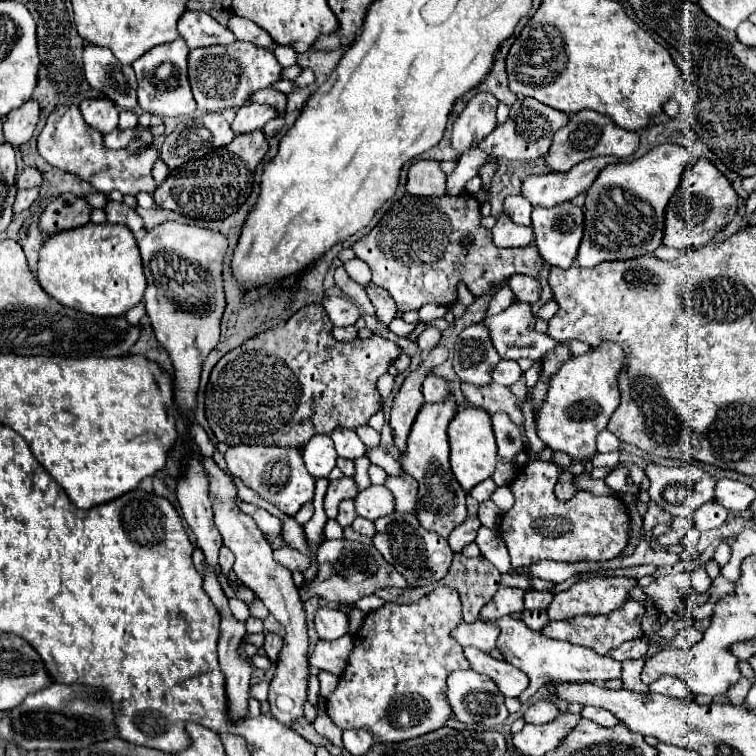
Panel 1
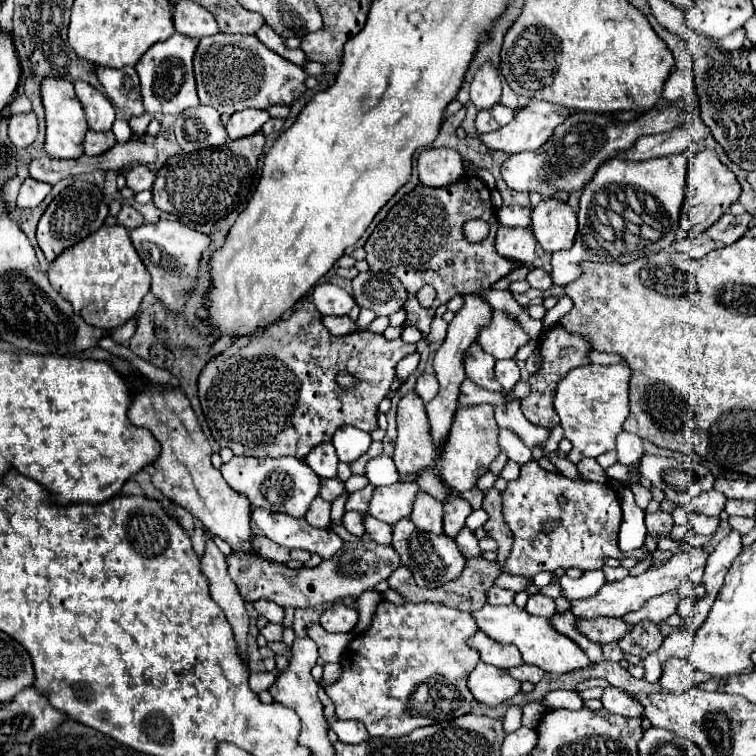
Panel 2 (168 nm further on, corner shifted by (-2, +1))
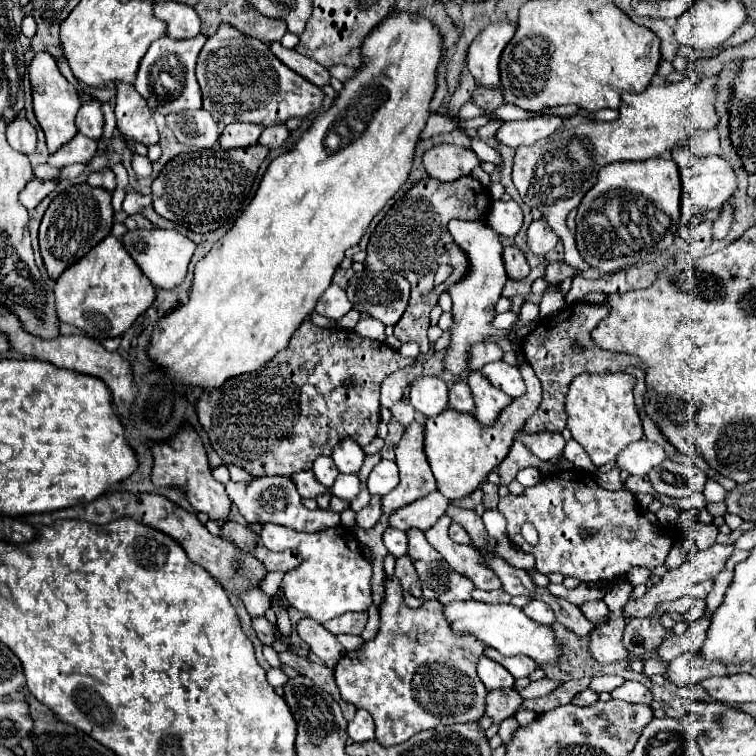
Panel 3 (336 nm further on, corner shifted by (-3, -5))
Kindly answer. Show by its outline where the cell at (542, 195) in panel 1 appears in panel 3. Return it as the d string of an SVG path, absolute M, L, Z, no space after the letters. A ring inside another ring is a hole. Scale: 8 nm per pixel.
M716 129L706 131L696 130L696 133L690 139L682 141L678 145L690 145L692 147L692 153L698 157L722 155L719 134Z

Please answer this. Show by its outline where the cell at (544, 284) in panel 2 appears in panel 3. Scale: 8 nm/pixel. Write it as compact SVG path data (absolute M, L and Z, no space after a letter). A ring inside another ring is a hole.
M556 261L556 263L550 263L548 265L548 269L546 269L546 273L544 273L544 277L552 283L552 285L560 285L564 279L568 279L568 277L574 277L574 275L578 275L578 269L574 269L574 267L570 267L568 263L564 263L564 261Z

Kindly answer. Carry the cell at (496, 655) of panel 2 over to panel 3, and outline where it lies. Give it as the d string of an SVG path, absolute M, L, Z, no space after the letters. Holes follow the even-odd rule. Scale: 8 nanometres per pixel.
M486 647L484 653L486 653L490 659L494 659L496 663L500 663L504 669L508 669L514 677L528 677L528 675L538 667L534 659L524 657L524 655L522 655L522 657L506 657L506 655L490 649L490 647Z

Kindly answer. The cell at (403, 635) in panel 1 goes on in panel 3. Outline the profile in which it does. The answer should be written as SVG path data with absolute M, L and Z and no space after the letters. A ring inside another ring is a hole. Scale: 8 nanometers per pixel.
M388 577L386 579L386 597L380 605L380 631L376 633L376 637L372 641L366 641L360 649L352 651L352 653L346 653L338 665L336 665L336 683L338 683L338 689L340 689L340 695L344 701L350 701L354 703L356 707L366 707L376 723L376 739L378 743L382 745L394 745L394 743L402 743L406 739L410 739L410 735L422 731L422 729L434 729L438 725L452 725L452 723L470 723L470 721L478 721L484 713L486 713L486 695L488 695L488 689L482 685L480 677L476 675L476 663L480 659L480 655L484 653L486 647L482 647L482 643L478 643L478 639L474 639L472 635L464 635L462 639L458 639L458 635L450 635L450 629L446 627L446 621L442 619L442 605L436 601L436 599L430 599L430 601L422 601L422 605L418 609L412 609L404 603L404 597L402 597L402 587L400 587L400 581L396 577Z

